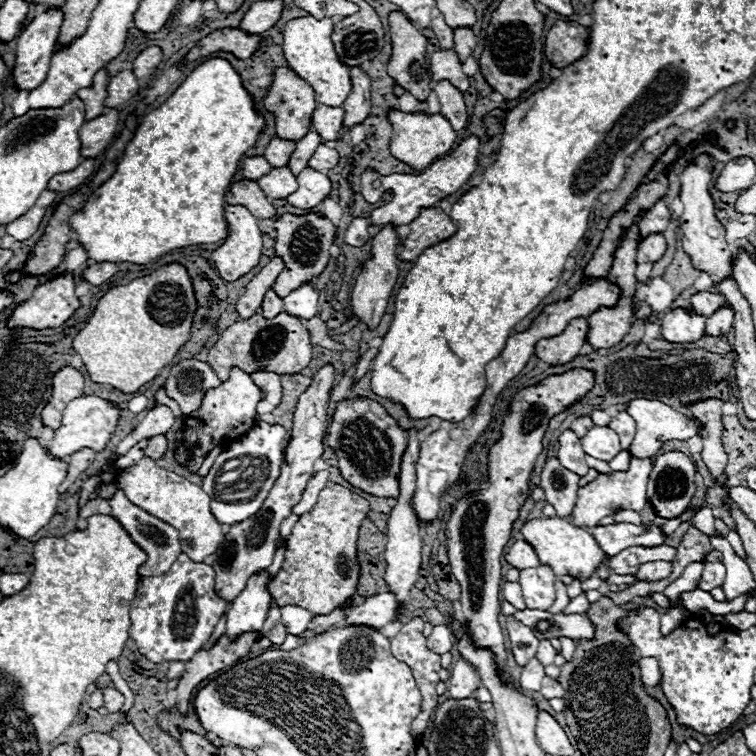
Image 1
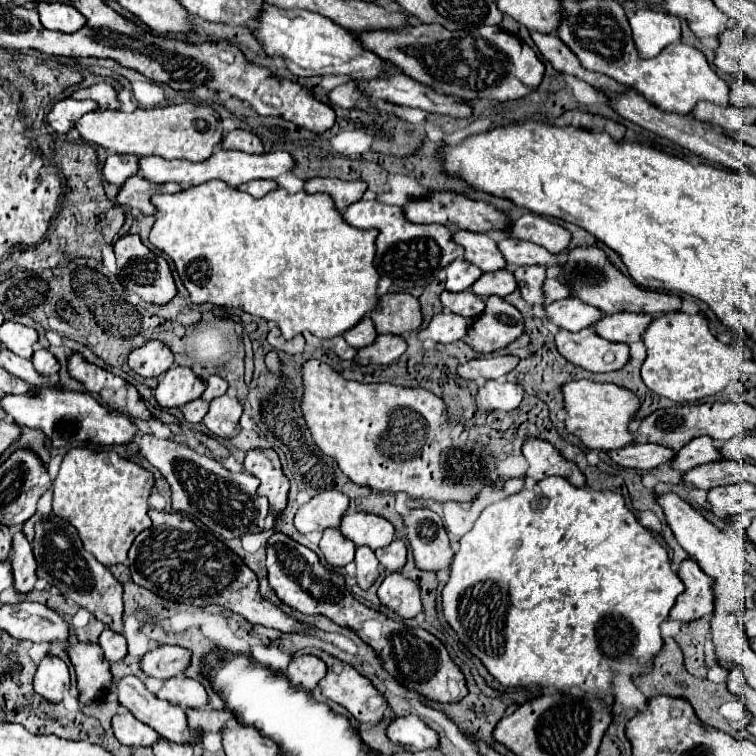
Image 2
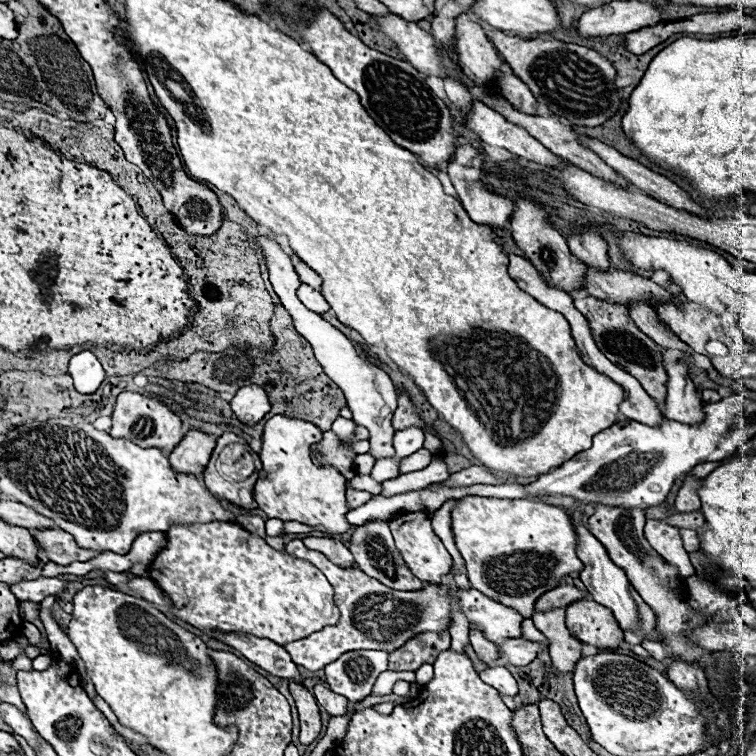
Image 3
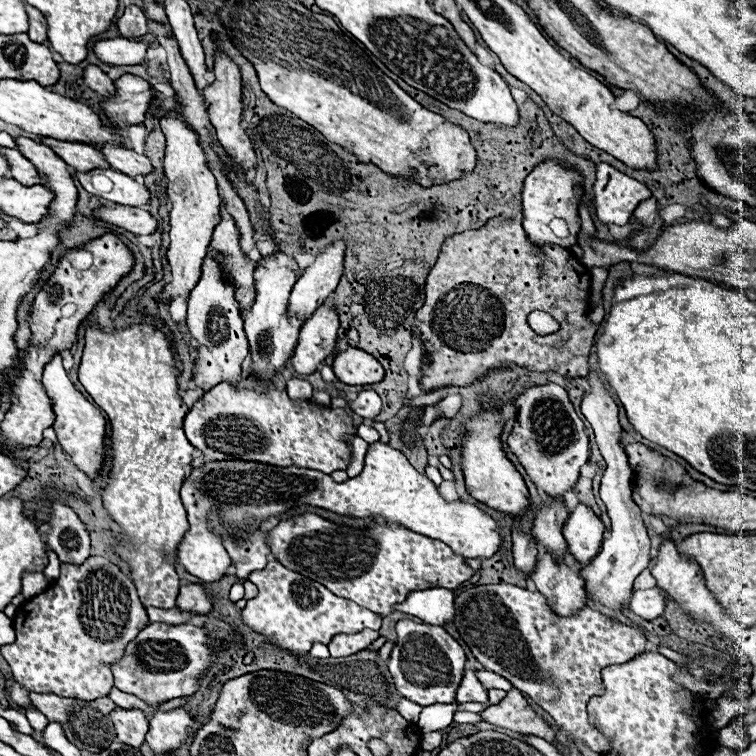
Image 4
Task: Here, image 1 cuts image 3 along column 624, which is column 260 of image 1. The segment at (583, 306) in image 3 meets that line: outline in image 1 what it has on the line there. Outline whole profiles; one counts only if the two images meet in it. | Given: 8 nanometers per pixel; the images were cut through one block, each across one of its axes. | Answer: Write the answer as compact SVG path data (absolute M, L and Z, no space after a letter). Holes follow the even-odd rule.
M258 310L252 318L240 320L226 328L218 342L210 348L208 352L208 364L214 368L214 372L220 376L224 382L230 374L230 368L238 366L244 372L258 372L258 370L268 370L268 372L278 372L282 374L298 374L302 372L312 360L312 346L310 346L310 334L304 330L304 324L288 316L286 312L278 314L272 320L266 320L262 312Z

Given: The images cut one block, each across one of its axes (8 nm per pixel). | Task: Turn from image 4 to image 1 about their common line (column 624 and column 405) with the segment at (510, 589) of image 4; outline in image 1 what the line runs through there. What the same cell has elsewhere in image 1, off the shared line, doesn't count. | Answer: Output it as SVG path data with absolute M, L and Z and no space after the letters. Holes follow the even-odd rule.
M410 618L404 628L400 630L400 634L396 634L390 642L392 642L392 654L398 656L398 660L406 662L410 668L412 668L412 674L416 678L416 684L420 688L420 694L422 694L422 708L420 708L420 714L416 716L414 724L412 724L412 736L416 738L418 734L422 734L426 730L426 724L434 712L434 708L438 706L438 696L436 696L436 684L438 684L438 672L440 672L440 654L434 654L428 650L426 646L426 638L422 636L422 628L424 628L424 622L420 618Z

